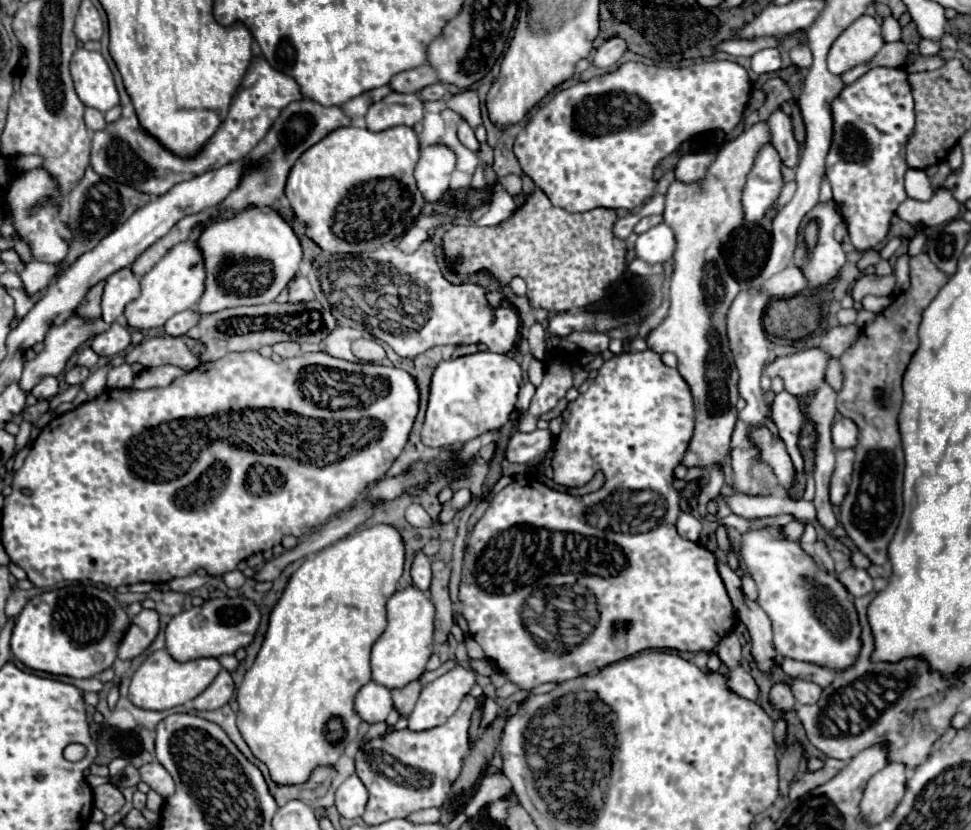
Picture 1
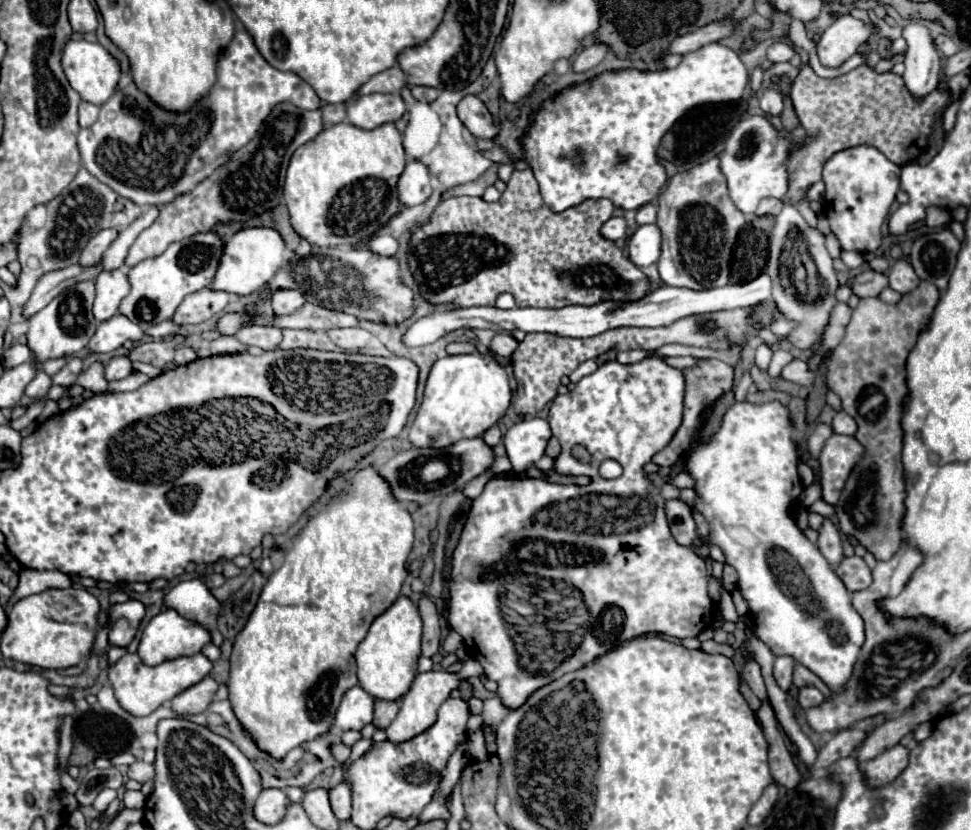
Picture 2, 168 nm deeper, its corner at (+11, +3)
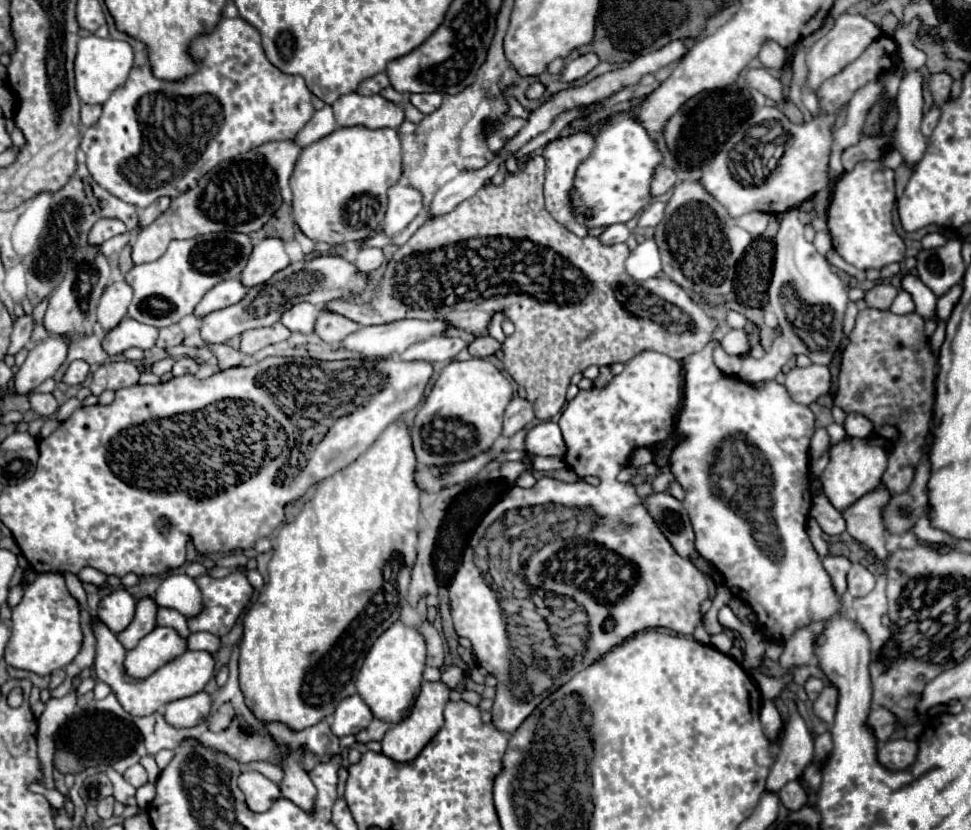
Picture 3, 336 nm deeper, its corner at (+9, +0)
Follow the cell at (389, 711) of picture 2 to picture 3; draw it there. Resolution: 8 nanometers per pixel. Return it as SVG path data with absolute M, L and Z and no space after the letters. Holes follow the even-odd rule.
M373 718L371 724L369 724L363 732L359 732L355 738L357 738L357 742L361 742L361 744L367 744L367 742L371 742L371 740L377 740L377 742L379 742L379 740L385 736L387 730L389 730L389 724L387 724L387 722L381 722L381 720Z

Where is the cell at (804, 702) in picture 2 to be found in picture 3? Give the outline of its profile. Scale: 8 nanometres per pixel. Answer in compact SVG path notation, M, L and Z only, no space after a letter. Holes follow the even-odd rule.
M825 686L821 696L813 704L813 712L821 720L825 720L827 724L833 724L833 716L835 716L835 710L837 710L837 698L839 698L837 688L835 686Z

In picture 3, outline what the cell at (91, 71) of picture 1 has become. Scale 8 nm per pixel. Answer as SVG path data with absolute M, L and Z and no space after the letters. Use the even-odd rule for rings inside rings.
M95 34L79 38L79 48L75 58L75 88L83 102L103 104L113 94L113 90L127 80L131 68L133 68L133 48L129 42L99 38Z

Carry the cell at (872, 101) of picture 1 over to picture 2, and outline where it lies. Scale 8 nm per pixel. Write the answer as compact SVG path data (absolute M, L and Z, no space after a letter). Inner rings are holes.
M855 145L853 149L837 151L827 159L823 165L823 211L841 249L869 253L881 245L881 225L899 191L899 173L901 167L891 163L871 145Z

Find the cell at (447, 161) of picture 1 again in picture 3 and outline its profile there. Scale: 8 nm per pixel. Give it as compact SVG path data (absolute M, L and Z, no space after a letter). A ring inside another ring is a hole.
M395 184L387 192L387 212L383 218L383 234L393 238L401 234L407 224L423 210L421 194L407 186L407 184Z

